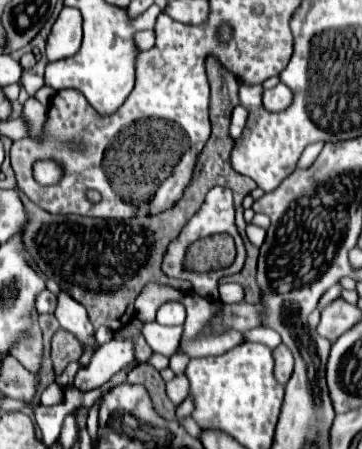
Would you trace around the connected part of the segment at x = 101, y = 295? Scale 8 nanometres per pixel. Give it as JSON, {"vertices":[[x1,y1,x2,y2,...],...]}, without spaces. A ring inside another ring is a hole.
{"vertices":[[207,56,205,60,207,76,211,82,211,138,207,140,191,186,187,188,185,196,169,210,157,214,157,216,147,216,147,218,131,218,131,220,101,220,101,218,87,218,87,216,57,216,49,214,41,208,37,208,23,192,19,192,29,222,23,232,23,242,25,250,29,256,35,260,39,270,55,280,69,296,73,296,77,302,81,302,87,308,89,320,93,328,109,328,111,332,117,332,125,328,135,316,135,298,141,294,141,288,145,288,149,282,173,286,177,290,191,290,189,282,183,280,173,280,167,278,161,272,161,260,165,254,167,244,179,236,181,228,187,224,187,220,201,208,205,194,213,186,229,186,235,194,235,212,237,215,237,228,239,234,245,240,246,260,243,270,234,276,224,277,224,282,233,280,245,288,245,300,249,304,255,304,259,298,259,288,255,282,255,268,257,268,257,256,259,248,253,246,249,240,245,228,247,223,243,220,243,198,257,188,257,184,251,178,245,178,237,174,231,164,229,164,229,152,233,148,233,140,229,136,229,118,233,108,239,104,237,90,239,90,239,80,219,64,215,56]]}

